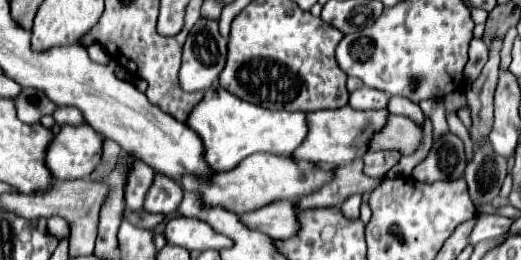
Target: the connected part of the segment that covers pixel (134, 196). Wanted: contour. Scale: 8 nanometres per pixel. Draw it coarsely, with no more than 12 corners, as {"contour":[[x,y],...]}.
{"contour":[[139,158],[125,182],[125,206],[139,210],[155,170]]}

